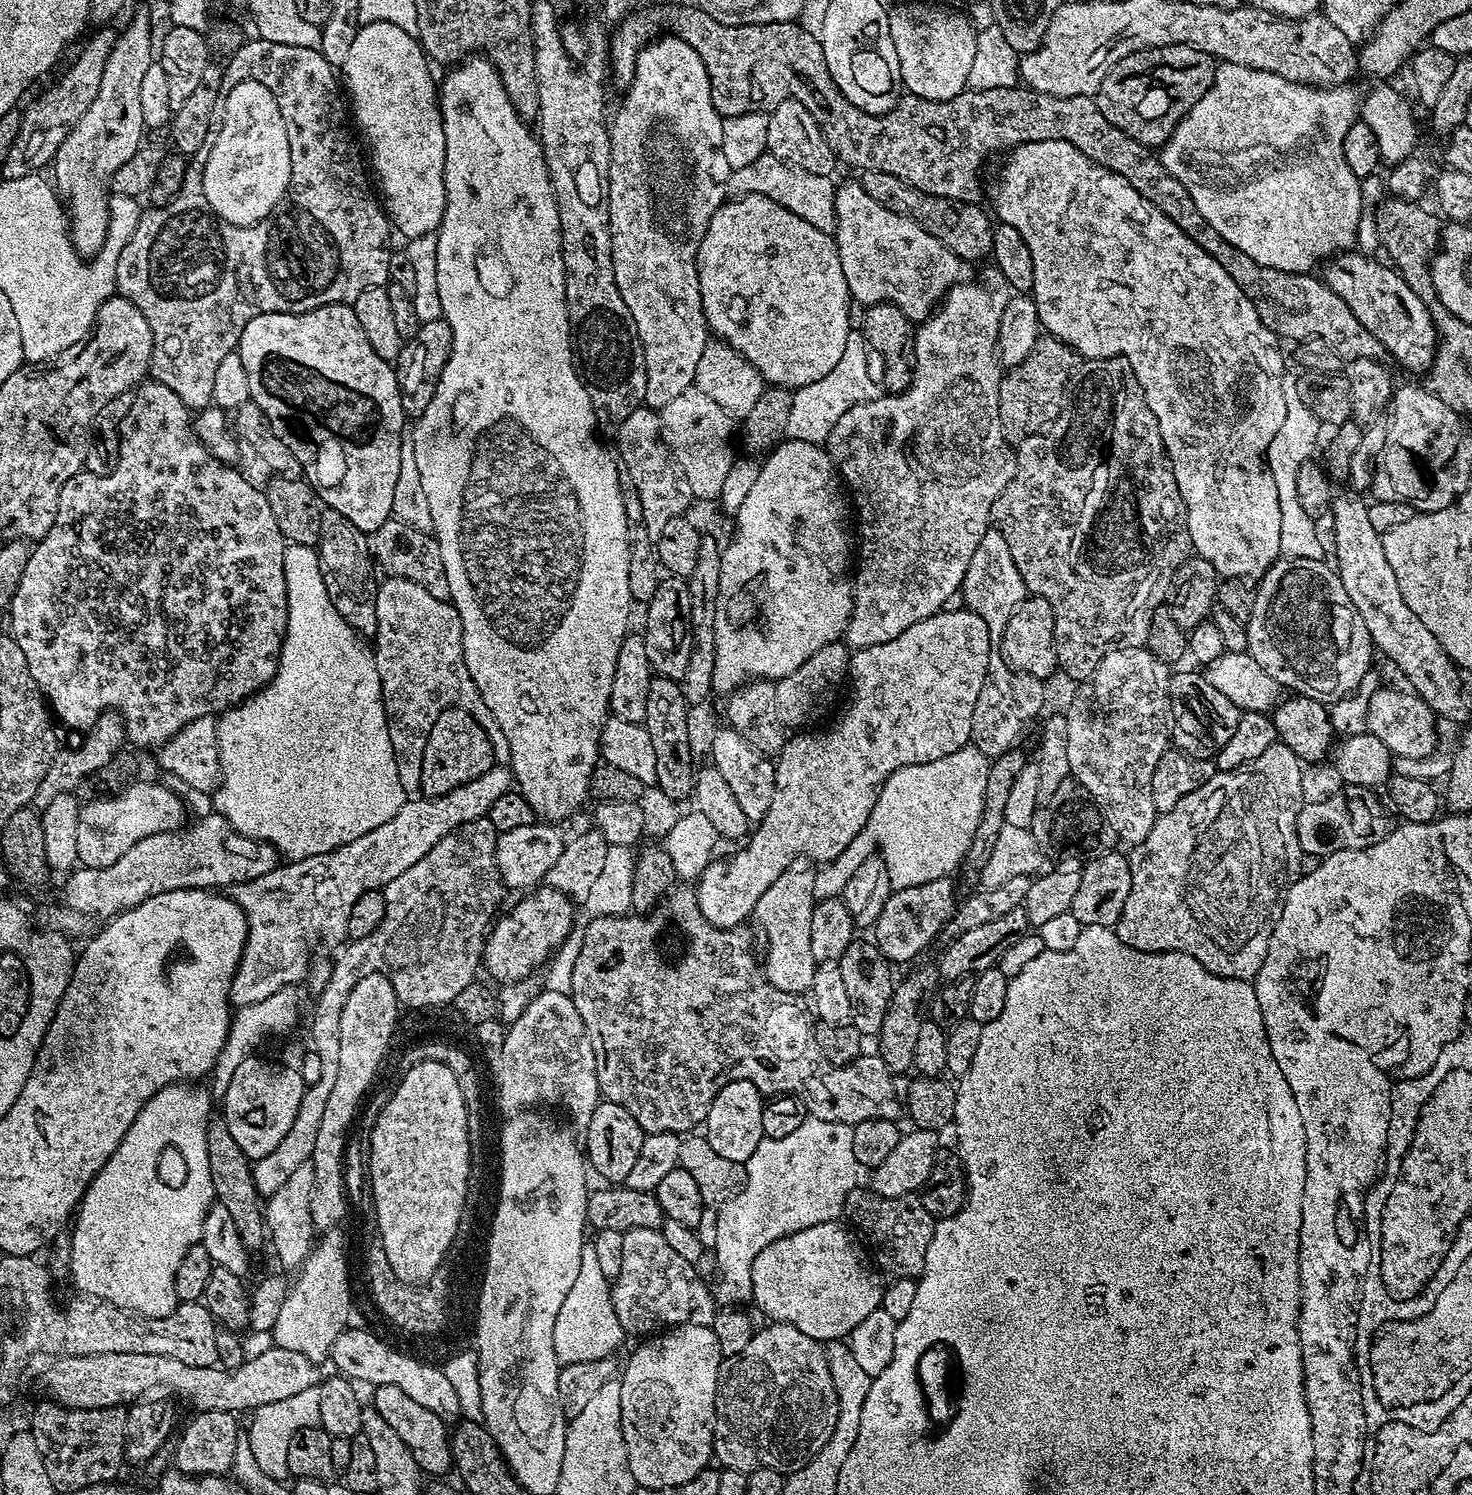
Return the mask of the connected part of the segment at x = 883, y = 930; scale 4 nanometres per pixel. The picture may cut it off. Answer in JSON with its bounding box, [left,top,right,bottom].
[874,876,958,966]

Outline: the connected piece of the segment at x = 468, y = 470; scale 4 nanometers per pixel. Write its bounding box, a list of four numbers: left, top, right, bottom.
[410,54,634,822]

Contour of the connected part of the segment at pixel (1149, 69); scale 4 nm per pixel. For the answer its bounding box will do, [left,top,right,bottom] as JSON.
[1094,44,1217,150]

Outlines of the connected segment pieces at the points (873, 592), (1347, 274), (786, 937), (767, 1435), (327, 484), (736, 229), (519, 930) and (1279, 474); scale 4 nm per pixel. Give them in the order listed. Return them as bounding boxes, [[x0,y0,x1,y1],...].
[[826,266,1016,650],[1322,250,1437,373],[754,870,816,994],[712,1323,838,1472],[238,304,406,534],[696,194,850,390],[483,886,574,982],[1260,378,1324,560]]

